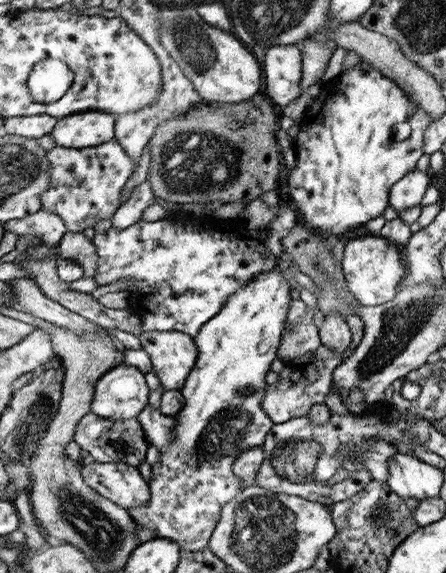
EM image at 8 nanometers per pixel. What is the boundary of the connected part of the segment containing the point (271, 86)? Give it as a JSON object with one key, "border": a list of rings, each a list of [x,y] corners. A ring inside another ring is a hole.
{"border":[[[295,44],[271,46],[263,68],[266,91],[276,104],[285,106],[302,94],[302,50]]]}

